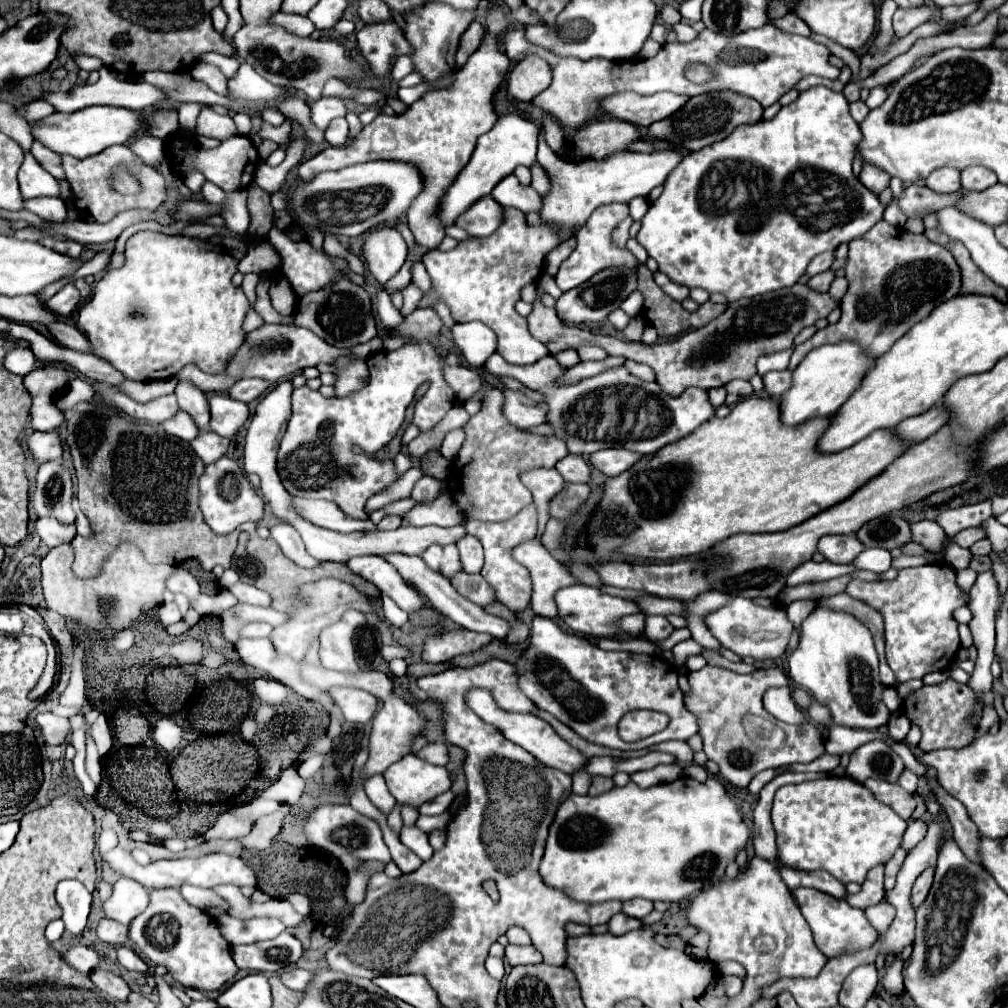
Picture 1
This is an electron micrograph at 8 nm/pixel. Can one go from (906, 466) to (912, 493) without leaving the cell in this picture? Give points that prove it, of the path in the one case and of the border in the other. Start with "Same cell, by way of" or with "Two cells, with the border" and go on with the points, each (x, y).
Same cell, by way of (918, 480)

